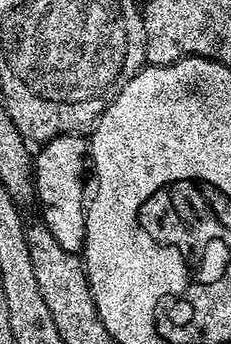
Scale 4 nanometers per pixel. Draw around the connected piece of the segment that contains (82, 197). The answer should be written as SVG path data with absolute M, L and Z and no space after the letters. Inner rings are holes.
M60 134L58 138L44 143L36 151L33 159L33 183L37 185L37 202L41 206L40 221L59 240L61 248L67 252L81 254L85 249L85 212L87 209L87 190L85 194L85 170L87 174L87 159L90 157L88 141L81 134Z

